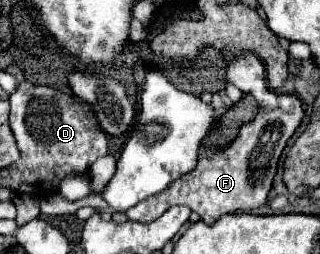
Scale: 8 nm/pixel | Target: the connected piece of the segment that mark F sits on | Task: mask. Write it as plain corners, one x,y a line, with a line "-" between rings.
245,53
235,63
227,67
227,81
237,85
243,93
249,93
259,103
259,113
251,123
245,123
239,129
237,139
225,149
215,153
211,159
201,157
199,165
187,177
171,183
163,193
141,201
139,205
127,209
131,221
151,223
159,219
173,205
187,205
191,211
197,211
207,225
213,225
225,213
247,213
261,207
267,201
271,181
277,171
277,161
287,141
301,125
303,107
295,95
279,95
267,89
265,67
261,59
253,53

